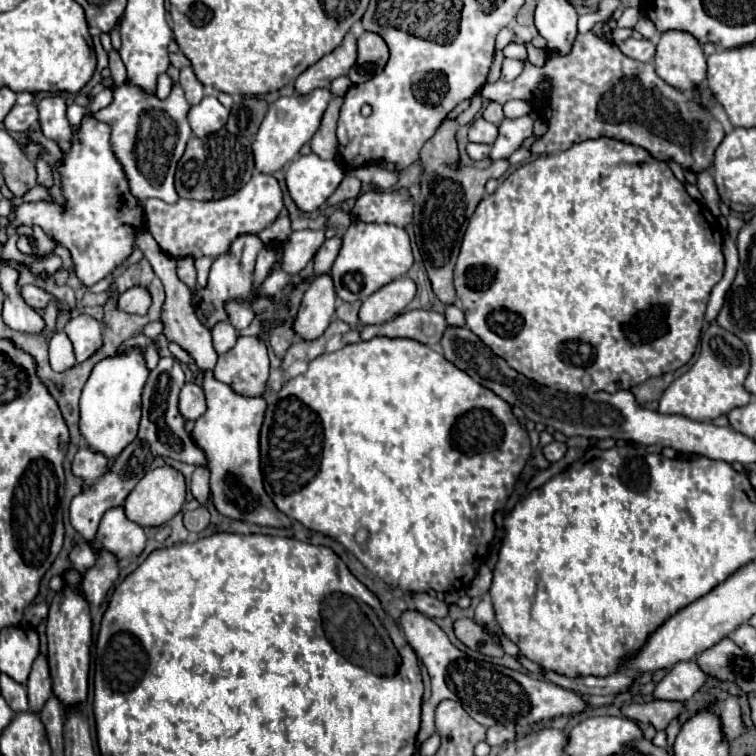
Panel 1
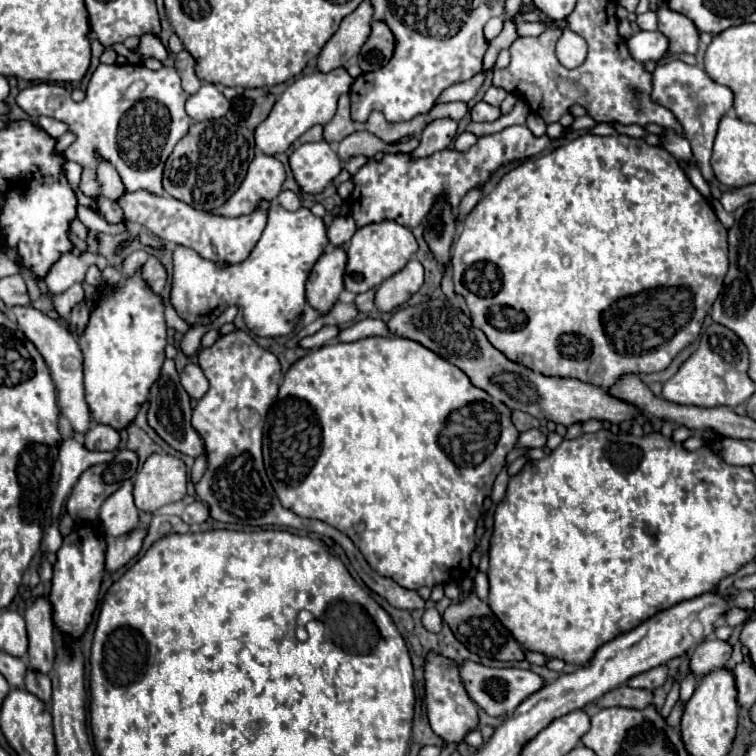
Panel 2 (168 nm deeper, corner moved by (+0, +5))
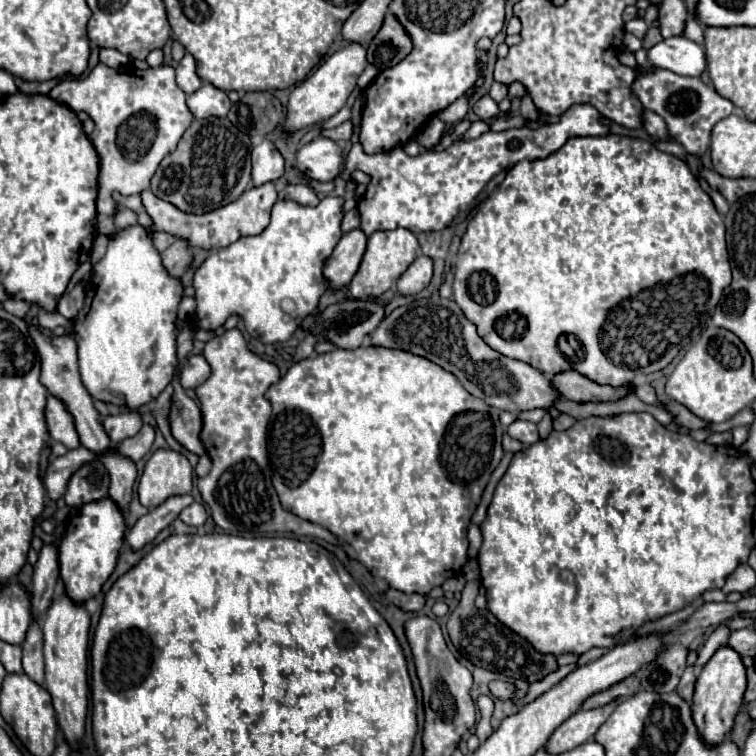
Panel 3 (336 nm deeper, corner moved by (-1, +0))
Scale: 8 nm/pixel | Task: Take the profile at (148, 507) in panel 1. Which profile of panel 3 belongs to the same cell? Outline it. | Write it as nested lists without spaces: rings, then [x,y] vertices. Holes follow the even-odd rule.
[[[157,450],[145,464],[139,478],[139,502],[145,508],[159,506],[171,496],[191,492],[191,464],[183,454]]]

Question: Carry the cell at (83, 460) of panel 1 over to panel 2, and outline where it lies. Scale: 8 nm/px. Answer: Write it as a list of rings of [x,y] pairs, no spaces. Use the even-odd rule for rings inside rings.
[[[92,423],[90,431],[84,435],[84,445],[88,449],[98,449],[98,451],[112,451],[120,445],[120,431],[112,429],[110,425],[104,423]]]

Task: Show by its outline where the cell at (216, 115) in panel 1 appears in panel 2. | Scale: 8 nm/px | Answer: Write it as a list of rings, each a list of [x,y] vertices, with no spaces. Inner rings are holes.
[[[204,83],[198,89],[198,93],[190,95],[186,101],[186,113],[194,121],[224,117],[228,109],[230,109],[230,101],[212,83]]]

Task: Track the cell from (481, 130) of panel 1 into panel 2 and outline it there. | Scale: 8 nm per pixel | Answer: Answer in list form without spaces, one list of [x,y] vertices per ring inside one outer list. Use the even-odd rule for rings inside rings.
[[[480,101],[470,109],[470,115],[472,115],[472,121],[494,121],[502,113],[500,113],[500,107],[494,107],[490,103],[482,103]]]

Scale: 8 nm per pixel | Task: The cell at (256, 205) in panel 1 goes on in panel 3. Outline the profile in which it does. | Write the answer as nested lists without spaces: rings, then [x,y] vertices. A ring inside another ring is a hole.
[[[265,138],[259,146],[253,148],[251,164],[253,164],[251,186],[263,186],[267,182],[275,182],[285,172],[283,156],[279,154],[279,150],[275,148],[275,144],[269,138]]]

